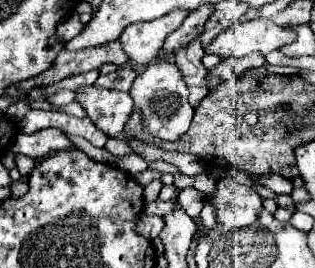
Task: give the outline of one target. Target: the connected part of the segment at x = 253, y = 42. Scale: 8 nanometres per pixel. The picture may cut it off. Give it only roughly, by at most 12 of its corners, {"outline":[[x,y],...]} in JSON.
{"outline":[[269,19],[233,23],[205,47],[221,59],[267,55],[295,33]]}

